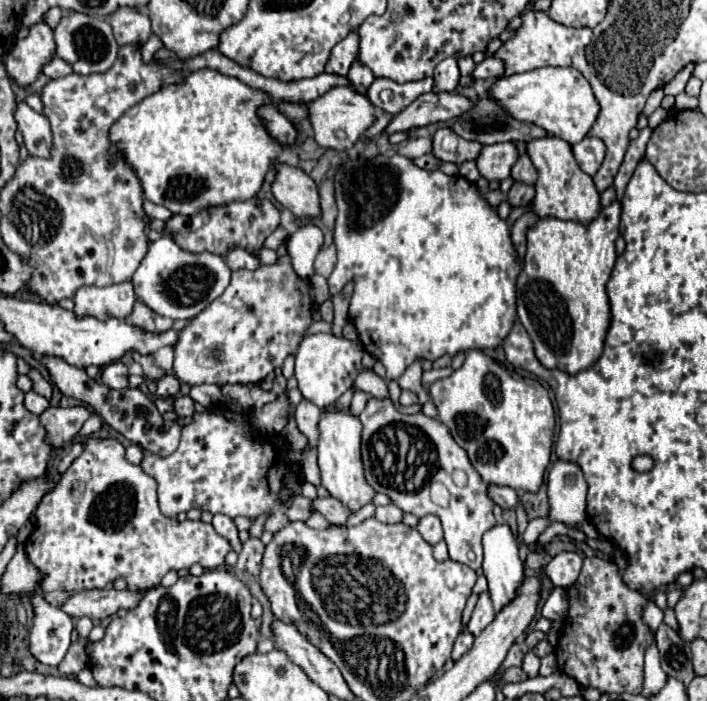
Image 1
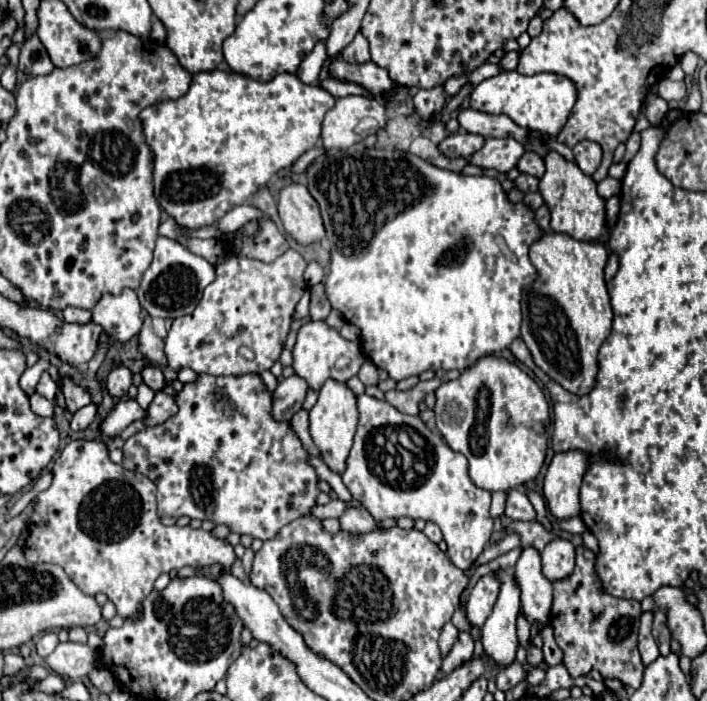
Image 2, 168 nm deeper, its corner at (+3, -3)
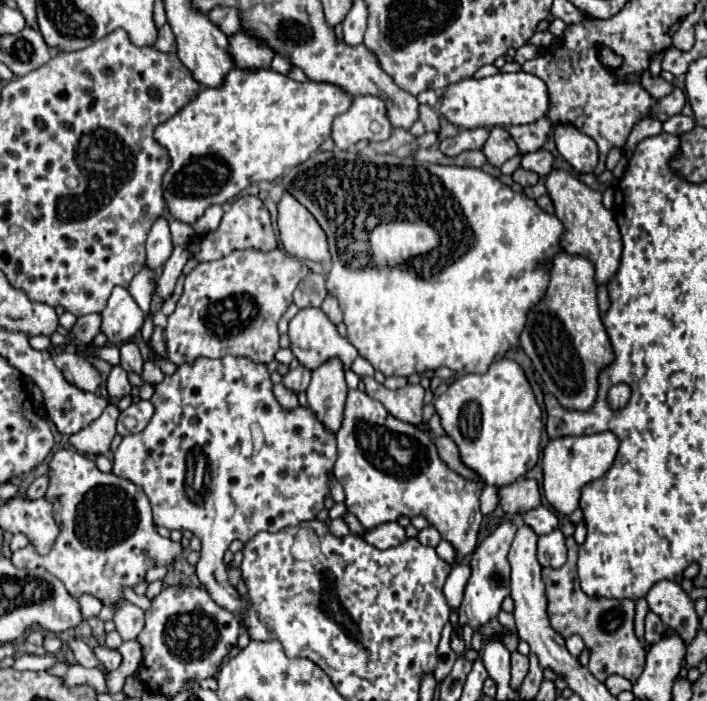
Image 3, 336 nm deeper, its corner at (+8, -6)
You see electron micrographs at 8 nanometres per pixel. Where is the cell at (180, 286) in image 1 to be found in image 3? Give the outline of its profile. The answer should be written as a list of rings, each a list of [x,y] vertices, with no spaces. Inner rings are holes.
[[[158,217],[156,223],[152,225],[148,239],[146,239],[146,255],[148,255],[148,267],[160,275],[164,263],[172,255],[172,239],[170,239],[170,229],[168,221],[164,217]]]

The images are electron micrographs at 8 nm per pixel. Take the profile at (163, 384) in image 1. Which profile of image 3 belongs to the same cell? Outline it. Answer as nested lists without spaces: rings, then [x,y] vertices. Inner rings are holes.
[[[126,341],[120,347],[120,367],[126,371],[134,371],[134,373],[142,373],[142,357],[140,357],[140,349],[136,343]]]

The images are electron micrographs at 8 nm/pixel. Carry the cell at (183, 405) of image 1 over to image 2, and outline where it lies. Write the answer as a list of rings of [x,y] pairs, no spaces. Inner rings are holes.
[[[157,392],[149,410],[147,410],[147,418],[145,418],[145,424],[147,426],[157,426],[157,424],[163,424],[165,420],[169,420],[171,416],[175,416],[179,412],[173,396],[165,394],[165,392]]]

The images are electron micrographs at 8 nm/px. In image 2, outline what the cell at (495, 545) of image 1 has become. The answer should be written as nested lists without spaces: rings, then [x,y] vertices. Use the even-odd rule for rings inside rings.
[[[505,568],[495,570],[495,576],[501,584],[497,602],[493,606],[491,616],[481,628],[485,654],[499,666],[507,666],[515,660],[515,652],[519,648],[517,642],[517,616],[521,610],[521,590],[513,574]]]

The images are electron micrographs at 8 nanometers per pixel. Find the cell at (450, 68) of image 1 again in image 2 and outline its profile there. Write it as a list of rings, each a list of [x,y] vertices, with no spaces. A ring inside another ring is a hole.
[[[435,86],[429,90],[417,90],[413,96],[413,108],[417,112],[417,116],[421,118],[429,118],[431,114],[439,112],[447,102],[447,94],[443,90],[443,86]]]

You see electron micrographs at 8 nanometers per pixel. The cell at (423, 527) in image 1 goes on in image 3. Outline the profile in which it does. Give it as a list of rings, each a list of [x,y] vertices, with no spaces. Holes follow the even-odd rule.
[[[426,527],[418,533],[418,541],[422,545],[428,545],[428,547],[436,547],[440,543],[440,533],[434,529],[434,527]]]

